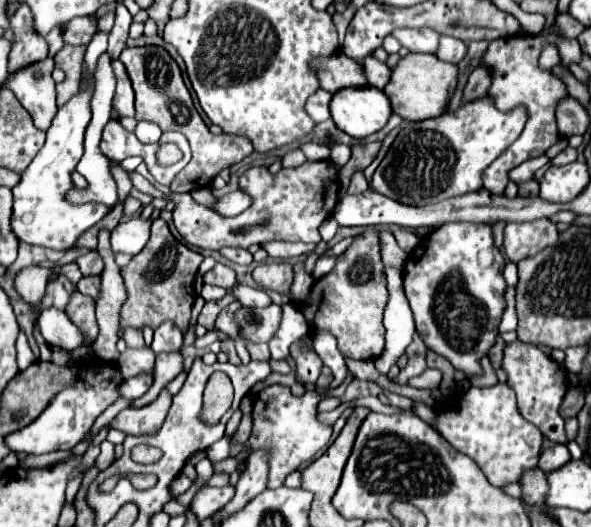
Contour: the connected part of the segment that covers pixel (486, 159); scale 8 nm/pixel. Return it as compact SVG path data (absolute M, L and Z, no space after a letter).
M486 96L438 118L408 122L376 168L372 190L402 204L428 204L476 192L482 188L482 172L520 136L526 118L524 108L498 112Z

